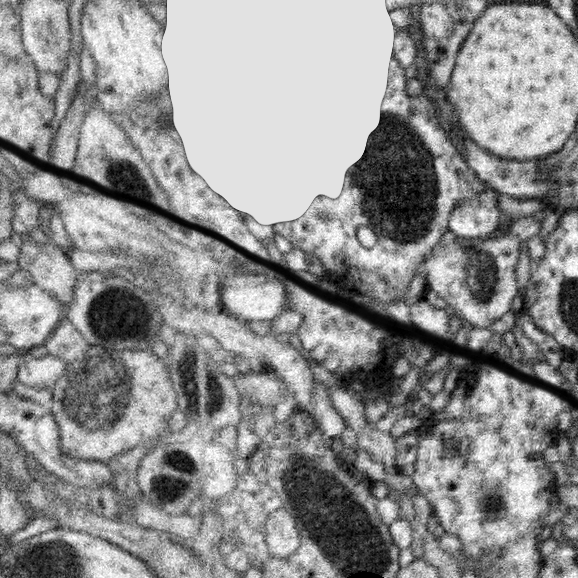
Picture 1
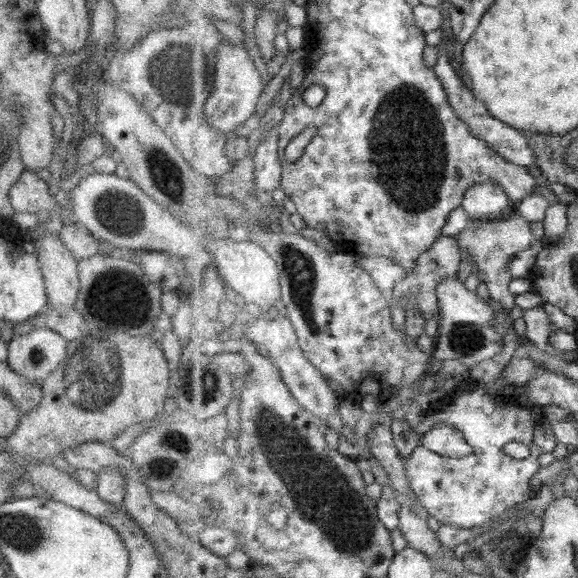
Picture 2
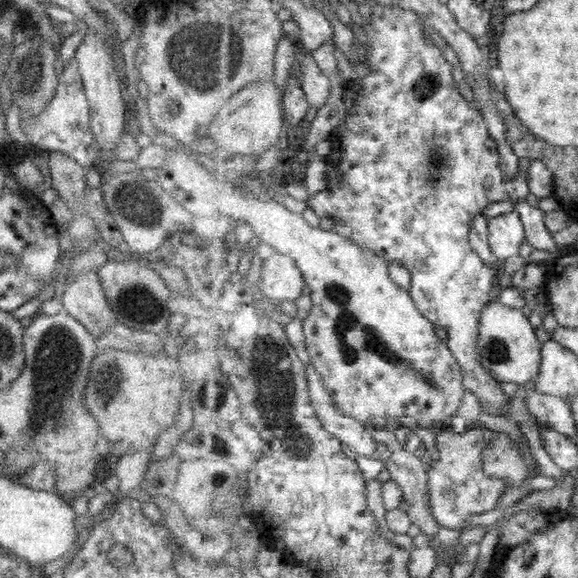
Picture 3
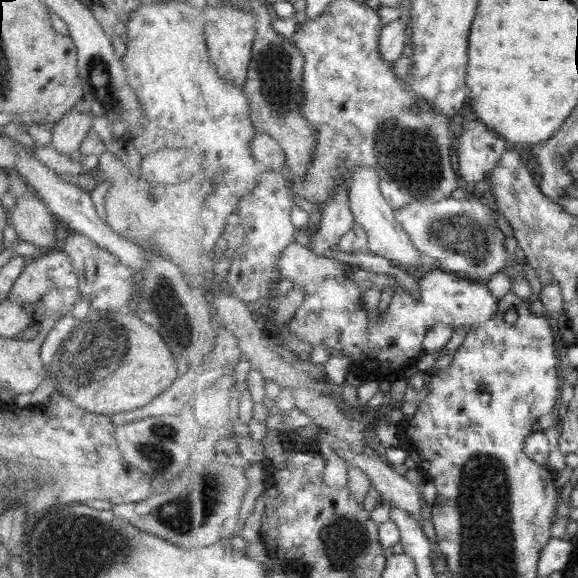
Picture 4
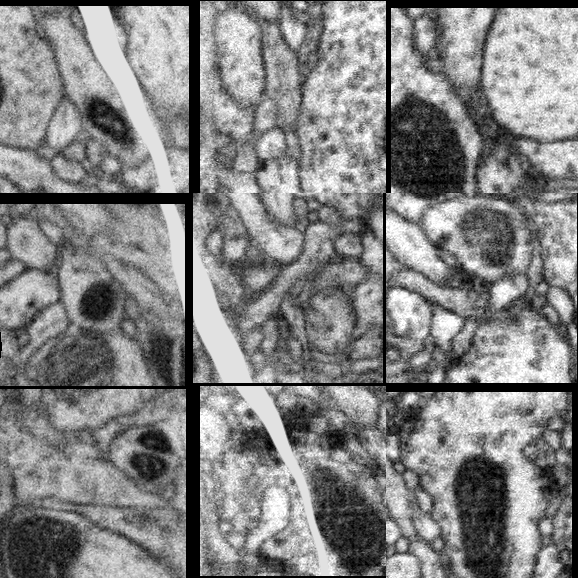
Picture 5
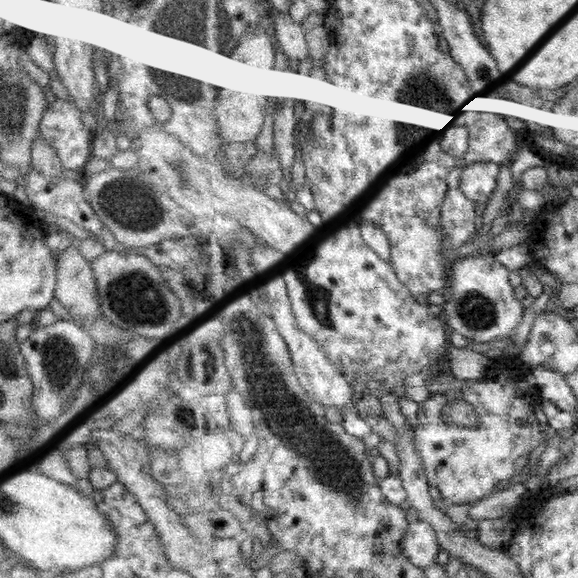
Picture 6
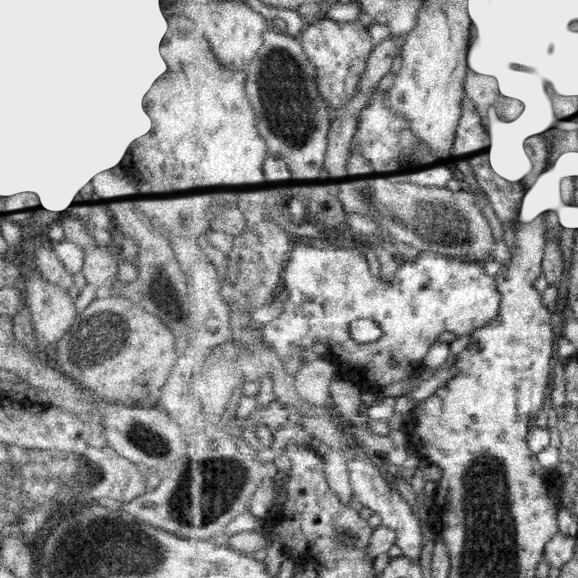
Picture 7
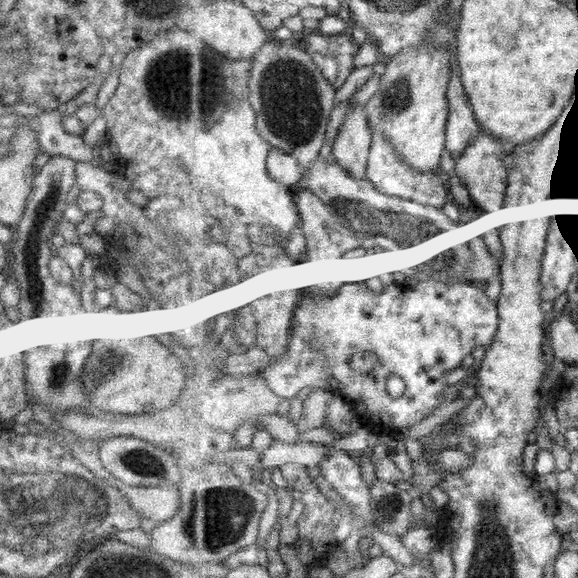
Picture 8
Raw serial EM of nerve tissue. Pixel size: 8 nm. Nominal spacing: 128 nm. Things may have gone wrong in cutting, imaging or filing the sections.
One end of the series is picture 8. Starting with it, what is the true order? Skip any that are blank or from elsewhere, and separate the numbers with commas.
8, 7, 4, 5, 1, 2, 6, 3

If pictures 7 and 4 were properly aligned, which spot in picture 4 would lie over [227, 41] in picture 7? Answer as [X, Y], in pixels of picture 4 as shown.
[226, 34]

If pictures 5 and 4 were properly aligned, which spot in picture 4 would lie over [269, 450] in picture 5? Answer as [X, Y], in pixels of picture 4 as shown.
[268, 450]

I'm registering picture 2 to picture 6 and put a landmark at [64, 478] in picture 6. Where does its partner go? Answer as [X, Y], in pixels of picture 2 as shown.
[65, 503]

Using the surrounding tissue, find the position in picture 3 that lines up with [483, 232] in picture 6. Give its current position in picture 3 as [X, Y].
[502, 272]

